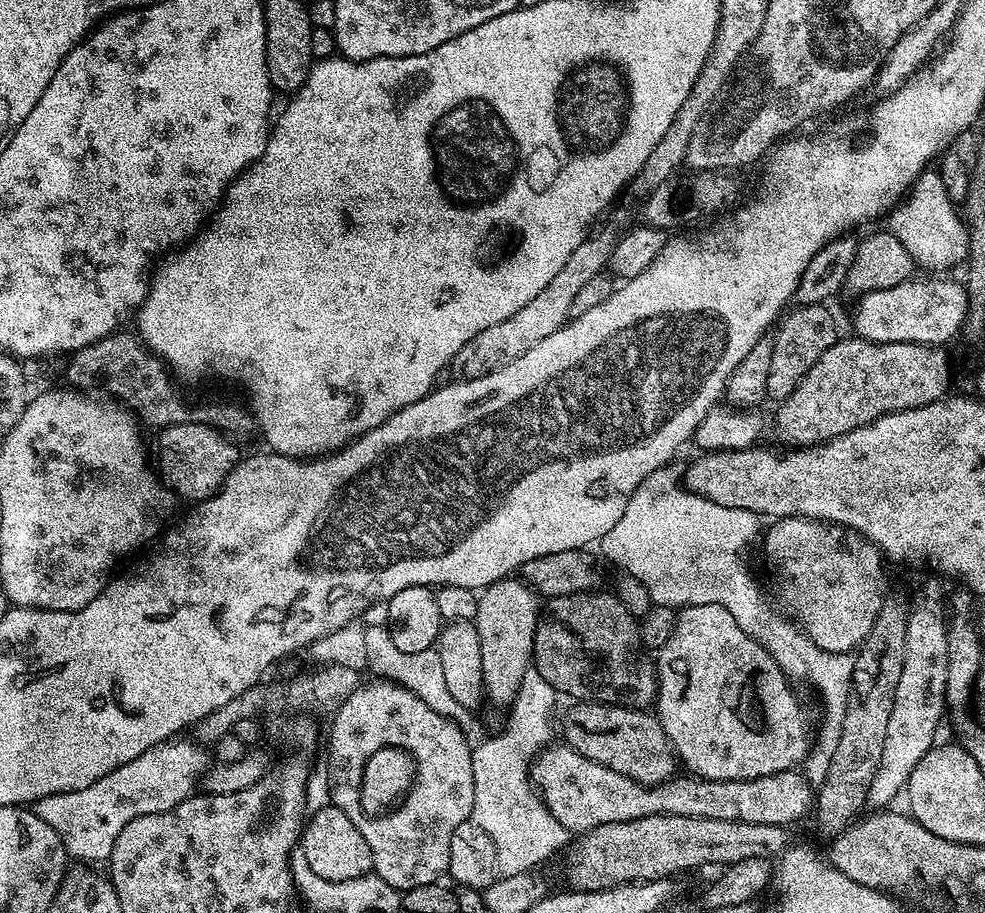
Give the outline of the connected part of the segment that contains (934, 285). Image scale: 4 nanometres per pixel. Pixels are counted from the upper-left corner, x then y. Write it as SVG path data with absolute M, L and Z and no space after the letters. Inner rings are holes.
M909 278L904 283L880 290L866 292L859 297L856 313L852 316L852 324L856 327L855 335L871 344L889 344L890 342L910 342L911 344L947 345L952 335L959 333L964 327L964 319L968 313L968 293L963 283L955 284L952 280L916 280Z

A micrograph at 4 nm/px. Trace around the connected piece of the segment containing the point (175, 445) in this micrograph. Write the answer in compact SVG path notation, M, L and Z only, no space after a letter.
M189 422L174 424L159 429L160 445L154 452L154 460L160 463L158 472L165 481L176 479L188 484L184 496L188 500L203 502L209 500L219 492L220 487L228 480L228 475L236 469L238 455L229 437L219 428L203 422Z

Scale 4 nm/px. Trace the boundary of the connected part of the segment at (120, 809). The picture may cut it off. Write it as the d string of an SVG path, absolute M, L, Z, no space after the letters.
M178 738L178 739L169 741L169 742L165 742L163 744L155 744L154 747L152 747L150 750L146 750L138 758L134 758L130 762L126 762L122 766L118 766L116 769L114 769L113 772L111 772L110 774L106 774L103 778L101 778L101 780L94 781L90 786L86 786L82 790L74 790L73 792L59 792L58 794L54 794L53 796L42 797L40 800L35 801L35 804L34 804L34 811L36 813L36 816L38 818L42 818L42 822L46 822L47 824L49 824L50 827L52 827L56 831L57 836L59 836L59 838L60 838L60 843L64 845L66 852L67 852L67 855L69 857L77 856L77 858L80 860L104 860L104 861L107 861L109 859L109 857L111 857L112 851L114 850L114 846L116 845L116 839L118 838L118 834L122 834L122 830L124 829L124 827L127 826L127 824L129 824L130 822L134 822L134 820L136 818L142 818L146 814L158 814L159 812L168 812L171 808L177 808L178 805L183 800L189 799L189 797L191 797L193 795L192 787L195 786L196 779L198 779L200 775L201 775L200 776L200 779L201 779L201 777L203 777L205 775L205 773L207 773L209 771L210 763L208 764L207 754L204 753L202 749L196 748L196 744L194 741L192 741L192 740L180 740L180 739L184 739L184 738Z

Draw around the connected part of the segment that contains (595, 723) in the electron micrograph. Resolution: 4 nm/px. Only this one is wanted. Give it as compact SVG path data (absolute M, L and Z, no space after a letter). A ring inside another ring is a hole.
M580 702L575 707L576 713L572 720L581 728L581 732L568 732L562 736L563 743L569 748L588 760L608 765L610 770L636 780L639 784L659 786L677 775L677 757L664 733L664 725L655 715L623 706L611 708L599 702Z

